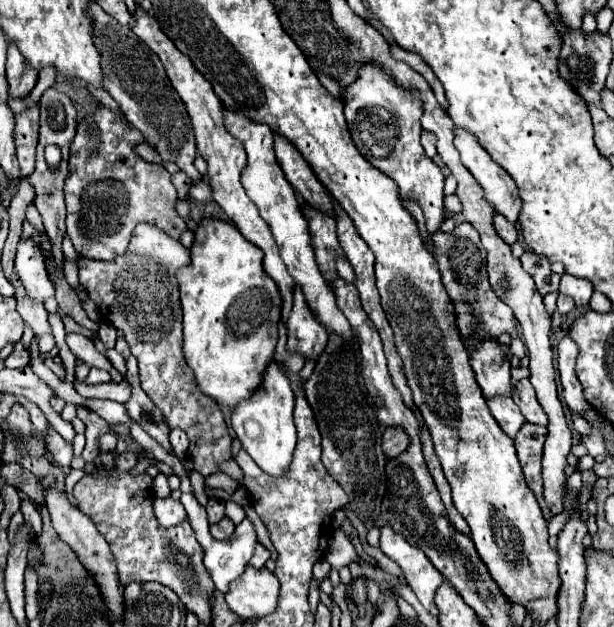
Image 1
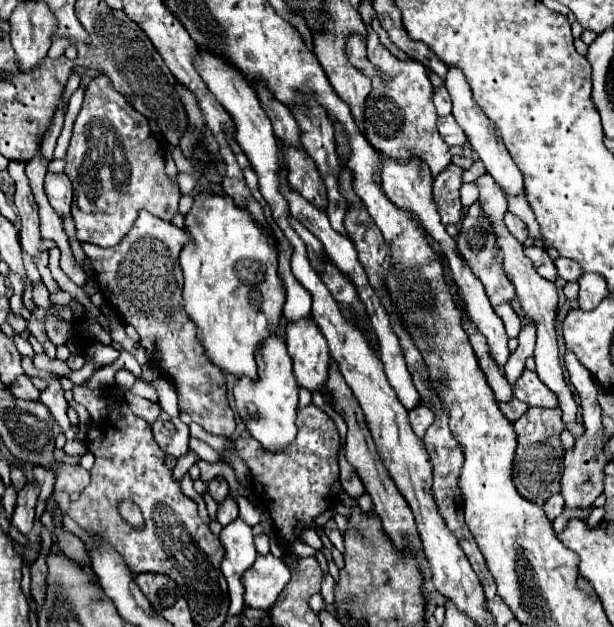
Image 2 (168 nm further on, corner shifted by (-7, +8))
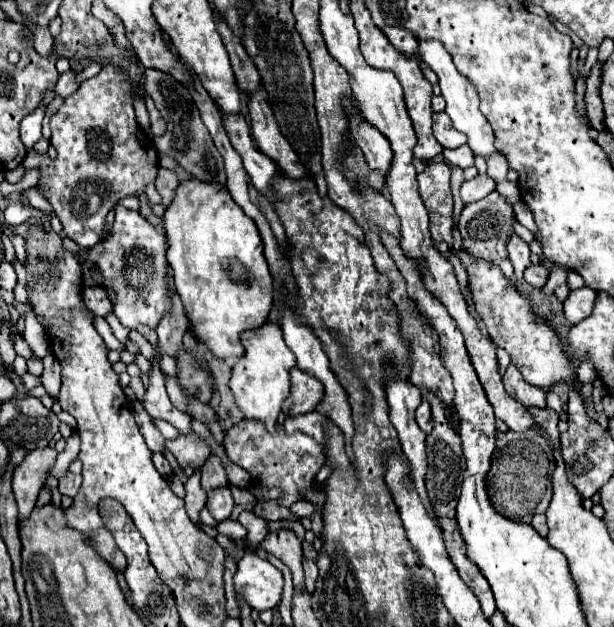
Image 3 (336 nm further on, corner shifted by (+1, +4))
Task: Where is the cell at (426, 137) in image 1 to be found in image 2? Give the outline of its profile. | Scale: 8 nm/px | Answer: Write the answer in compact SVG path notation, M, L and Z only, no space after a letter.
M451 115L437 119L437 129L439 129L441 139L447 145L463 145L463 143L467 143L467 137L465 137L463 129L459 129L459 125L455 125L455 119Z

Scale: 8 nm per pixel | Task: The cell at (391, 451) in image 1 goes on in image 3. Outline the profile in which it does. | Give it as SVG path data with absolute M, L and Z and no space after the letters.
M423 399L421 405L417 407L417 415L415 415L415 419L417 419L421 431L429 435L431 429L433 429L433 421L431 421L431 405L429 405L425 399Z

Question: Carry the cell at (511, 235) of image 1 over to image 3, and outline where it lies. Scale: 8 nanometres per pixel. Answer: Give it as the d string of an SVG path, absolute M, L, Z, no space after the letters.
M513 235L509 245L507 245L507 251L509 251L509 259L511 259L513 267L515 267L515 277L523 279L523 271L531 265L529 245L523 239L519 239L517 235Z

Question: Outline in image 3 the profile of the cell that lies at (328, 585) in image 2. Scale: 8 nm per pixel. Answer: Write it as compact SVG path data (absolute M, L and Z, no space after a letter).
M303 559L303 571L305 571L305 587L311 593L315 589L315 579L317 579L317 565L309 559Z

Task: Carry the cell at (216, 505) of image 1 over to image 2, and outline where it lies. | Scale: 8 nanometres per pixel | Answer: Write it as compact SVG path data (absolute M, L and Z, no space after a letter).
M217 477L217 479L211 479L209 481L209 493L211 493L211 497L219 503L219 501L223 501L227 495L229 495L229 485L227 485L227 481L223 479L223 477Z

